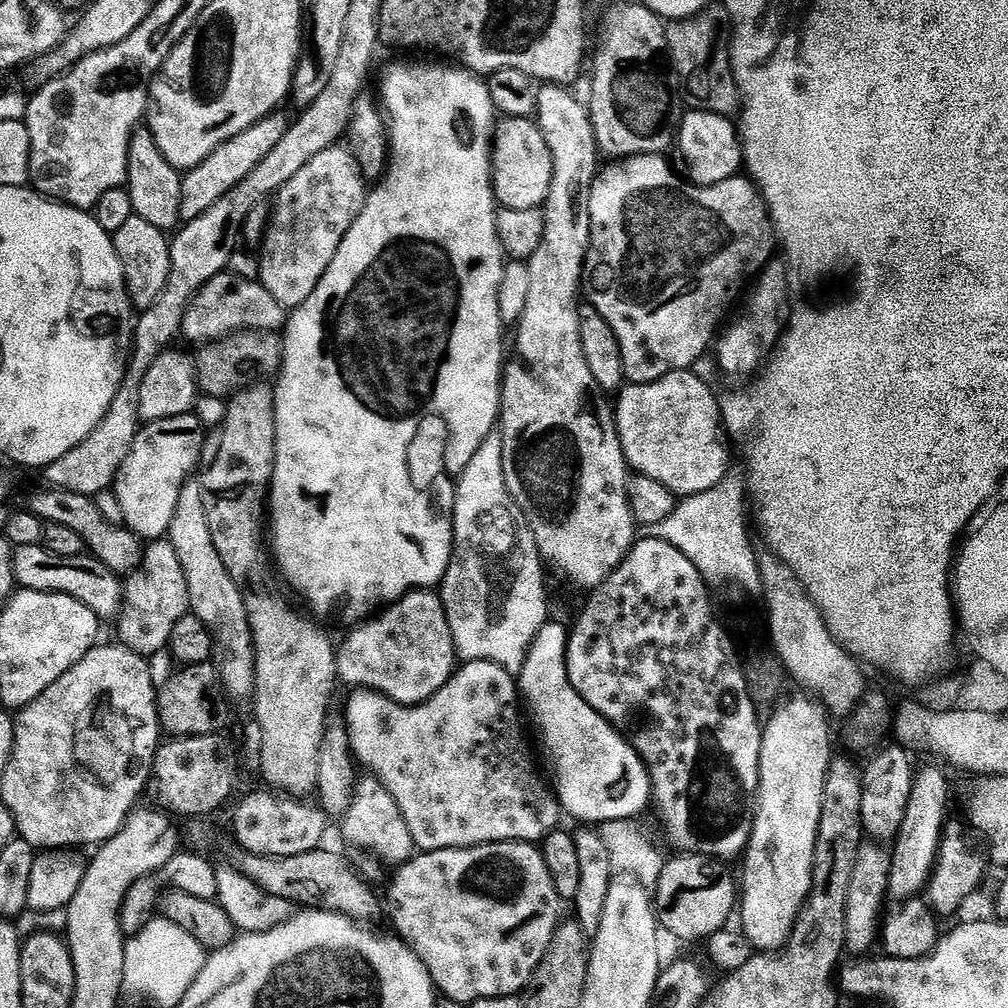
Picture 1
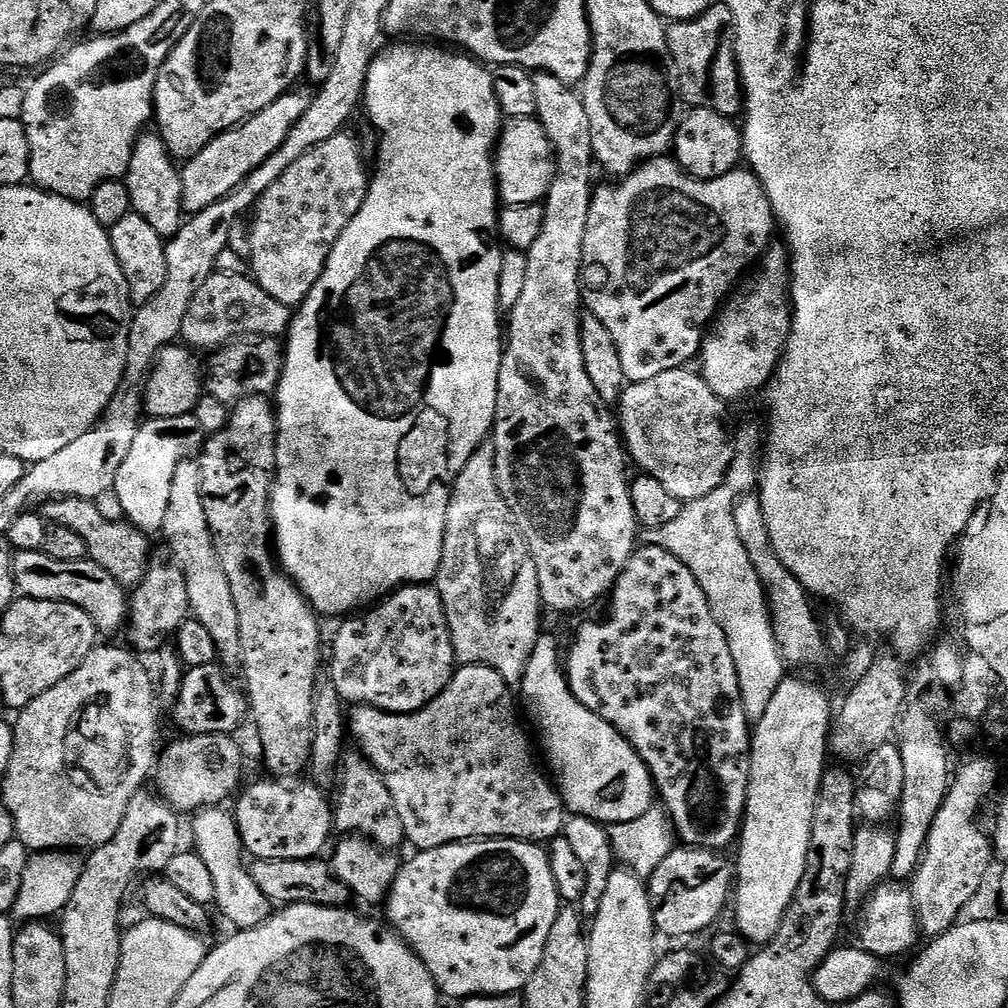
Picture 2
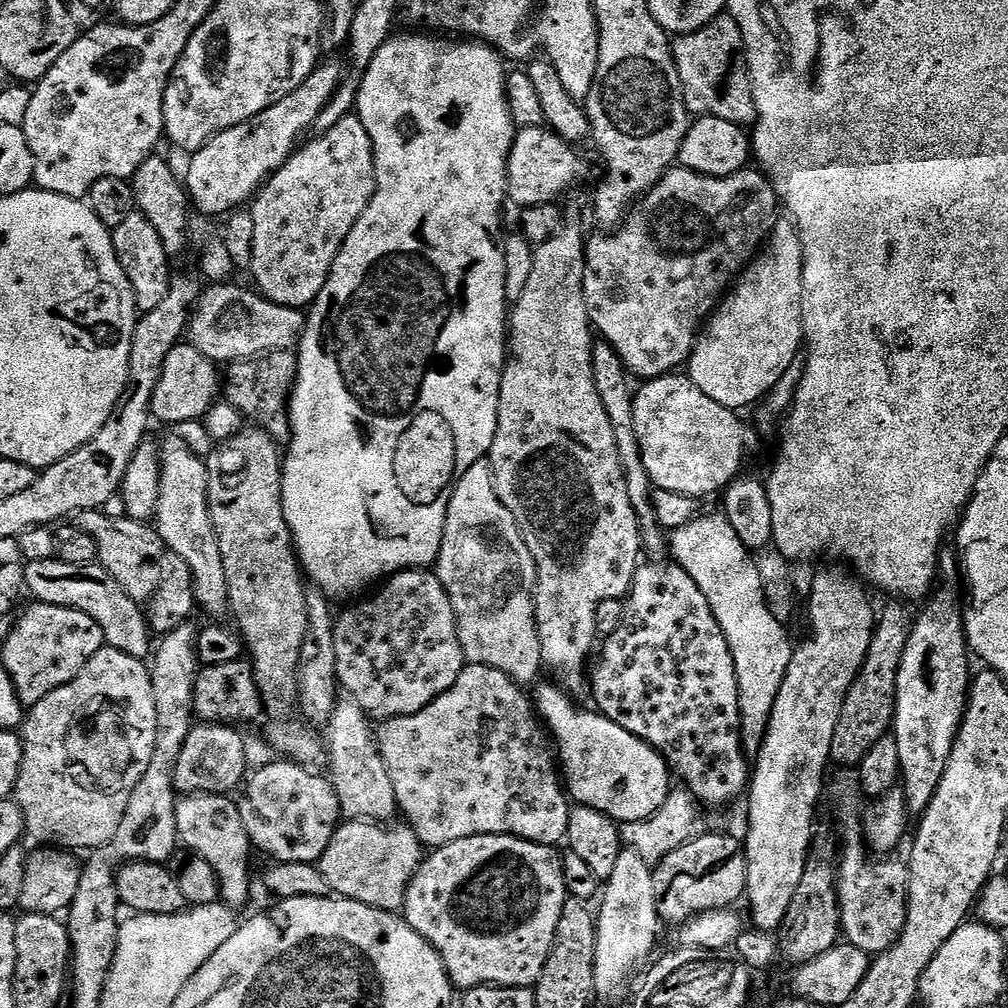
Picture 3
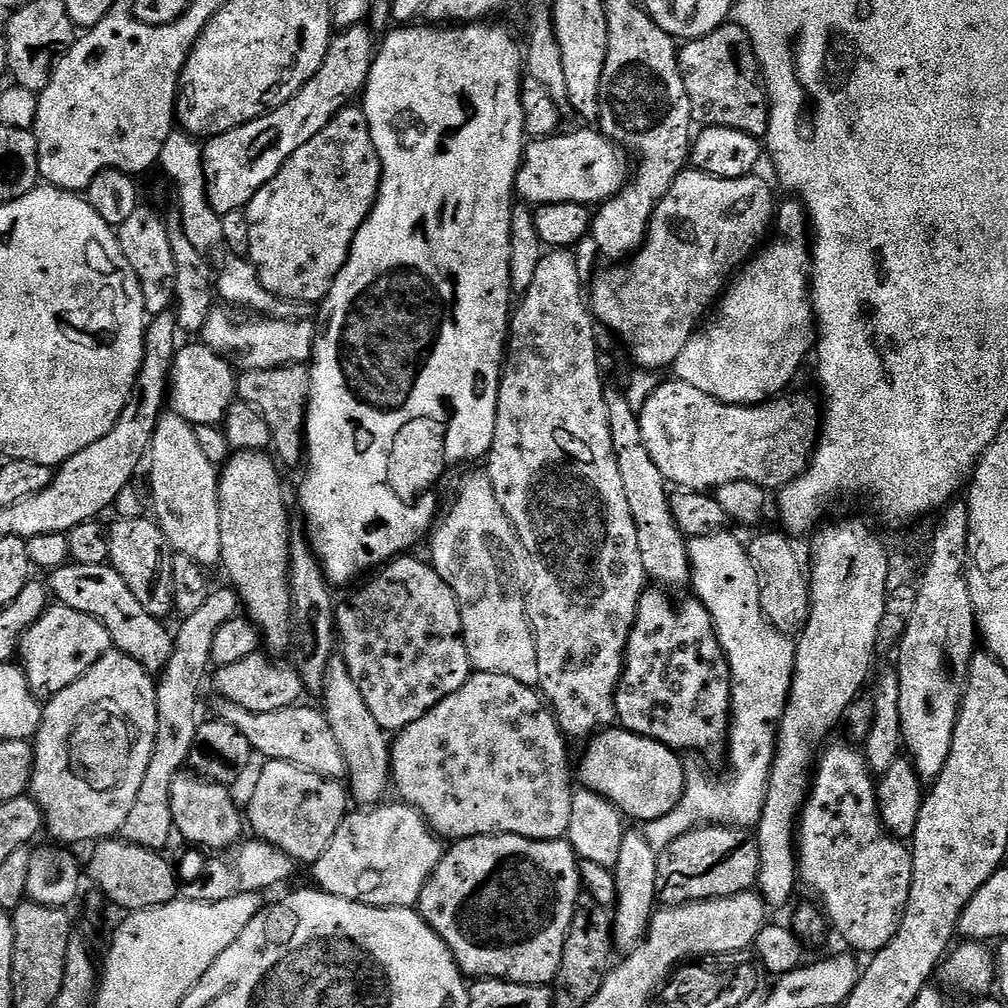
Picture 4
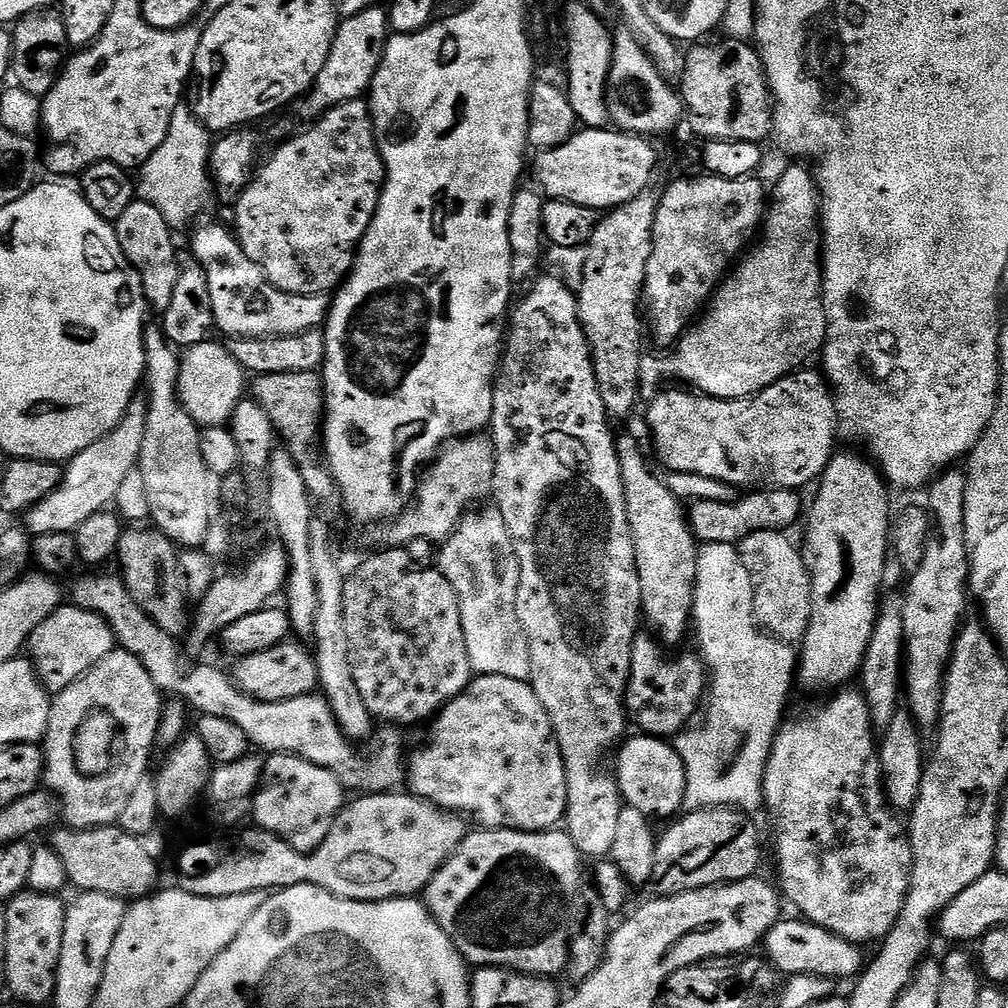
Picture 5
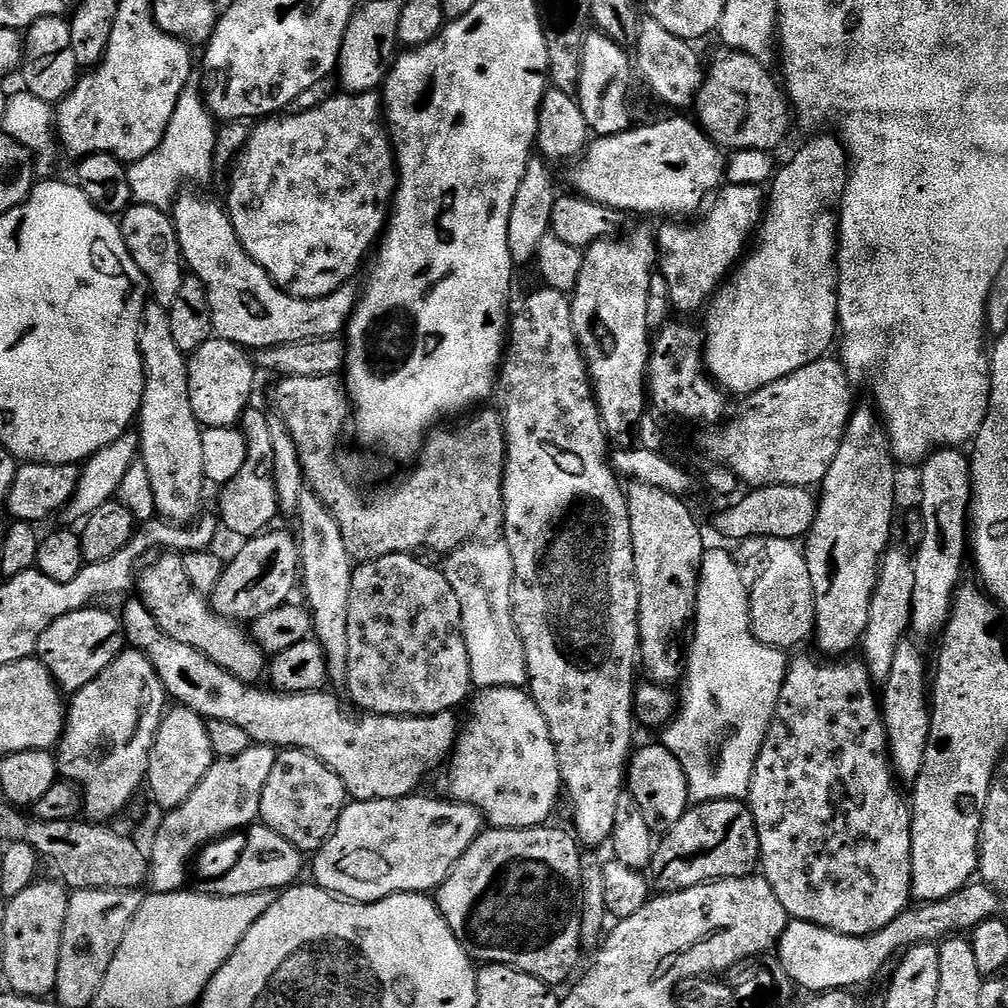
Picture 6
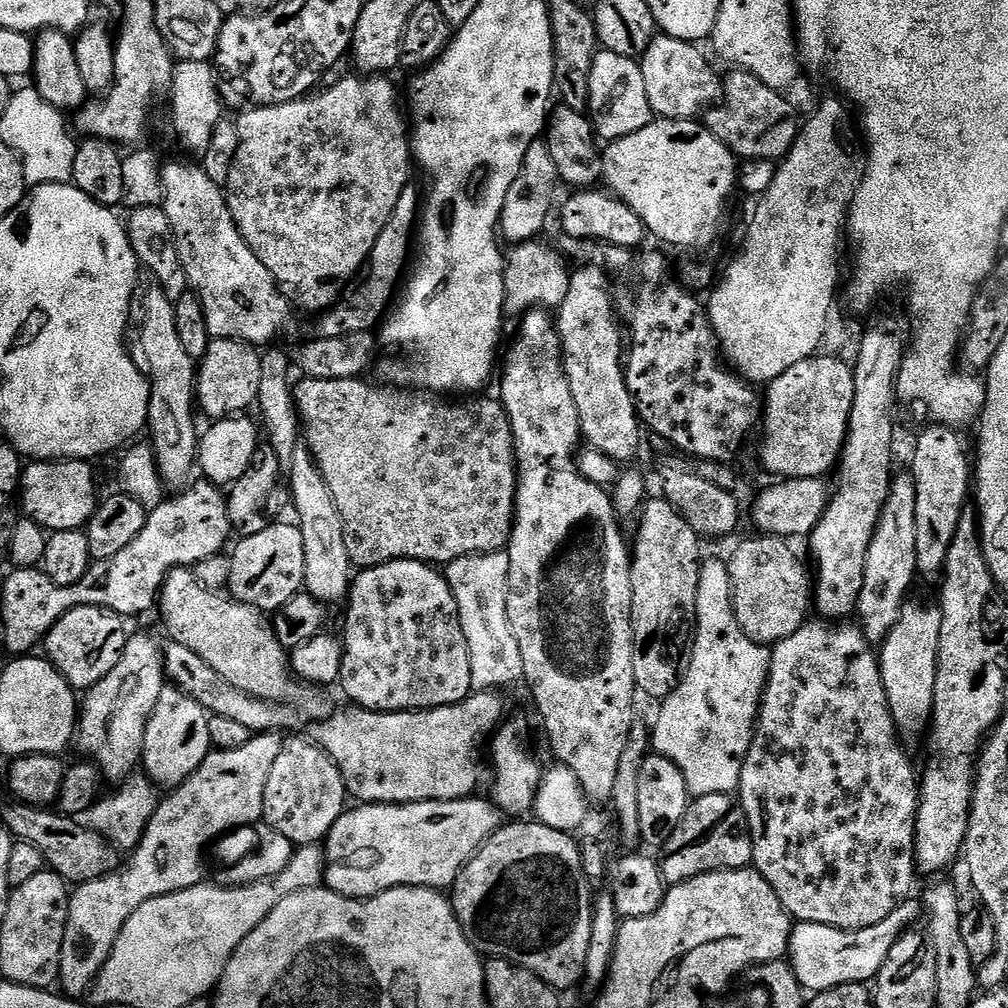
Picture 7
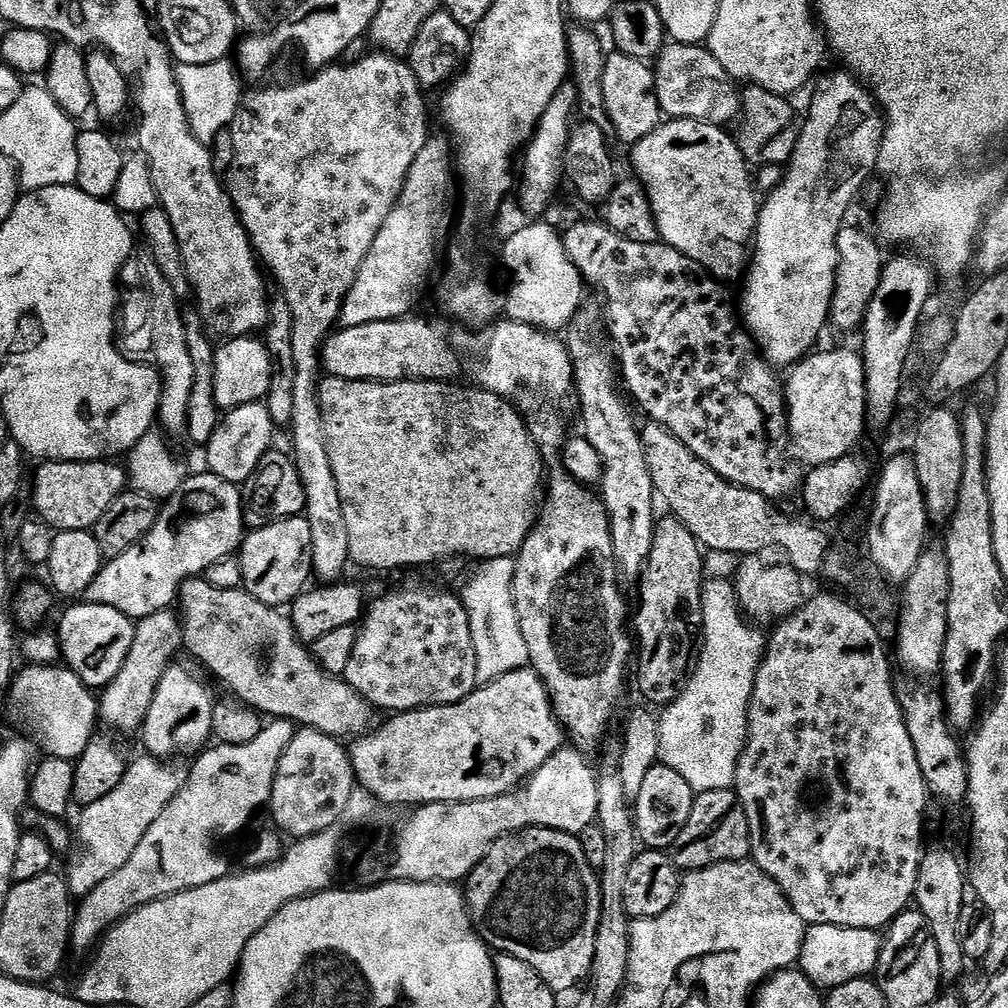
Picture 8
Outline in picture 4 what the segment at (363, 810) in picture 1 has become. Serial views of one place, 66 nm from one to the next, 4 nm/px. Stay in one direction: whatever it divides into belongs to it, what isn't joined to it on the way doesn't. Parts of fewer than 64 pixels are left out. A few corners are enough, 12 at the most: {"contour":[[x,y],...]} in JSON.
{"contour":[[343,655],[332,657],[322,711],[346,758],[346,788],[379,805],[392,746]]}

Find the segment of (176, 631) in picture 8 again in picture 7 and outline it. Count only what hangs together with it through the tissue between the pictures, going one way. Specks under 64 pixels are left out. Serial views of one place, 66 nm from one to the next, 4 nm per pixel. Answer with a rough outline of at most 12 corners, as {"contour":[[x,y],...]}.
{"contour":[[129,635],[87,689],[75,747],[105,781],[144,755],[166,686],[161,645]]}

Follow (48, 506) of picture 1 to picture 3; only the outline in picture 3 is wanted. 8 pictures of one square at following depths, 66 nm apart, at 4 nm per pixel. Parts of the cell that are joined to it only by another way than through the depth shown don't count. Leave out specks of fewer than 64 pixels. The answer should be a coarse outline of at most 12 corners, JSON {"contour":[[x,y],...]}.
{"contour":[[103,510],[74,523],[137,604],[160,585],[164,539],[151,523]]}

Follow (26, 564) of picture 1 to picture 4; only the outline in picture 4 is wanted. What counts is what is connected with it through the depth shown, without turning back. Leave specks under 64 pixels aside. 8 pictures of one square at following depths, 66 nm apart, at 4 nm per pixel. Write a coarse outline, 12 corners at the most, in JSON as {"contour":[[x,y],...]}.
{"contour":[[69,562],[46,587],[106,626],[147,672],[170,662],[173,633],[111,563]]}

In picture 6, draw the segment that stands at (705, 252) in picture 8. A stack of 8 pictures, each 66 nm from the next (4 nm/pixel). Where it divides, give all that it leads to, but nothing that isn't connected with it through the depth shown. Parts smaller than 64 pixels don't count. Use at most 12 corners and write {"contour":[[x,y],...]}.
{"contour":[[695,119],[593,139],[571,191],[695,217],[726,160]]}

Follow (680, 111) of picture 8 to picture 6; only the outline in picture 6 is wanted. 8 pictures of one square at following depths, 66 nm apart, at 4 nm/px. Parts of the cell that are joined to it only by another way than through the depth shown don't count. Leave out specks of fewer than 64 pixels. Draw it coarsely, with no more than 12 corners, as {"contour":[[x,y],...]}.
{"contour":[[652,17],[637,71],[662,102],[693,103],[706,70],[695,48]]}

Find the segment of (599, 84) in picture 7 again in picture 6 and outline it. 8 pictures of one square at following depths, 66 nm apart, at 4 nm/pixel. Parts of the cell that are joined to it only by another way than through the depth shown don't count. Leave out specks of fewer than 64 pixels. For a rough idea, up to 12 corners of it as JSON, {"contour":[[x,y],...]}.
{"contour":[[599,30],[584,40],[578,101],[593,137],[633,123],[634,64]]}

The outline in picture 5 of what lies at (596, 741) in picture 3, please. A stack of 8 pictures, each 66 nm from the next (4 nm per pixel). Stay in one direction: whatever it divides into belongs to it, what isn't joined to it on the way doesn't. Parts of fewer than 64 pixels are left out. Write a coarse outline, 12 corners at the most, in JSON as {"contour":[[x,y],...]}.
{"contour":[[636,734],[615,756],[625,805],[675,817],[688,794],[667,739]]}

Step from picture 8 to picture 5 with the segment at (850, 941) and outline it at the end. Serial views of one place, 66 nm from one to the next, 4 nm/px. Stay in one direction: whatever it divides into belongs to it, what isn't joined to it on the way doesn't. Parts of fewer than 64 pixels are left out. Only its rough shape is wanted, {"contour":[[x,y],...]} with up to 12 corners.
{"contour":[[805,920],[767,933],[784,976],[857,977],[857,945]]}

